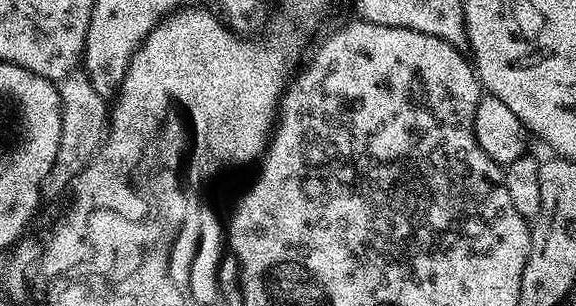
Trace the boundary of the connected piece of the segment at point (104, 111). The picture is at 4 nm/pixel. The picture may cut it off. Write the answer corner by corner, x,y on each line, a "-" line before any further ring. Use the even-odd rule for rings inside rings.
76,68
72,73
57,83
58,95
60,96
60,148
56,152
56,160
52,160
52,168
48,168
48,176
44,176
41,181
40,196
43,199
56,198
65,191
69,191
73,187
75,179
78,178
80,172
90,162
94,153
97,152
99,146
102,145
104,137
108,129
108,102
100,92
96,92
96,88
92,88
92,80
85,69

